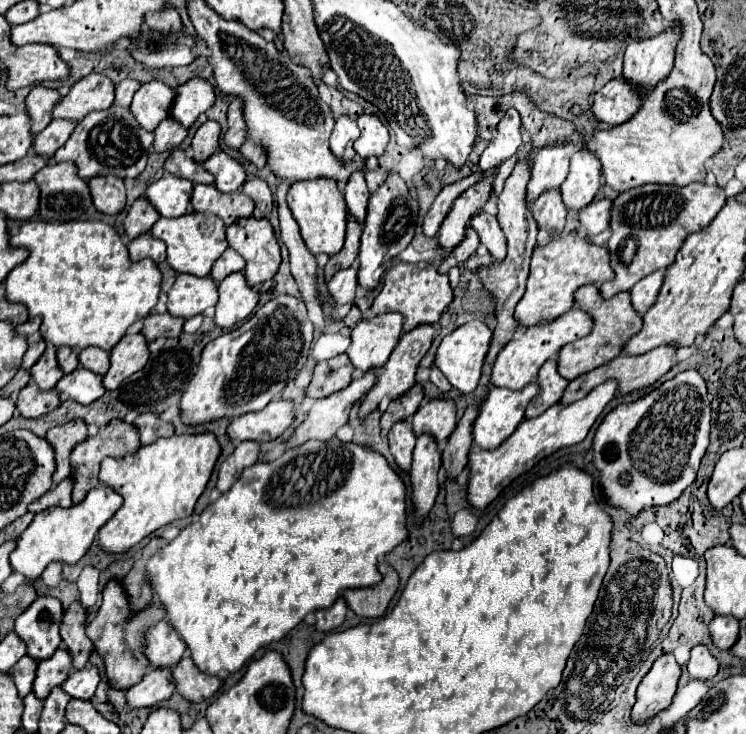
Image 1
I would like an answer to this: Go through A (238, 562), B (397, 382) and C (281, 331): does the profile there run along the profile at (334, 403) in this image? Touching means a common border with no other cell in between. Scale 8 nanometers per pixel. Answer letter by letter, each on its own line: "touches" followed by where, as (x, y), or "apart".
A: touches (308, 440)
B: touches (370, 388)
C: apart

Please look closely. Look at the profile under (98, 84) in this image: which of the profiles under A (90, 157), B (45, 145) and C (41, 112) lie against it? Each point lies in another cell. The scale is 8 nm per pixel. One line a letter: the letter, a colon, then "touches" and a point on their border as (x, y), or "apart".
A: touches (95, 111)
B: touches (66, 118)
C: touches (54, 108)

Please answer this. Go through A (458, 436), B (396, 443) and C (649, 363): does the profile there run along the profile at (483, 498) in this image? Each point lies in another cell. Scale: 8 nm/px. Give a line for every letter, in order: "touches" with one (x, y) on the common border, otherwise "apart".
A: touches (467, 455)
B: apart
C: touches (590, 391)

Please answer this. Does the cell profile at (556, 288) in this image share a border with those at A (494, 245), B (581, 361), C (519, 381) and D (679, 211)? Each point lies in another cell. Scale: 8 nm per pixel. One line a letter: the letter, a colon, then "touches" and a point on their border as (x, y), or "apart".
A: apart
B: touches (581, 287)
C: touches (547, 322)
D: touches (610, 267)

